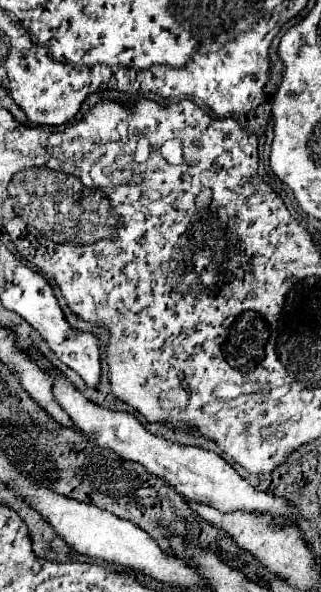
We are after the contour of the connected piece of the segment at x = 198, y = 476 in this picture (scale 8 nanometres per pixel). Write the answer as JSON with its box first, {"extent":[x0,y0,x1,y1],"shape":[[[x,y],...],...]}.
{"extent":[29,348,297,522],"shape":[[[29,348],[29,352],[31,352],[33,360],[39,360],[41,366],[49,368],[57,376],[55,398],[63,404],[65,412],[73,418],[75,426],[85,436],[89,436],[89,440],[95,446],[115,450],[121,458],[133,460],[133,462],[145,466],[149,474],[155,474],[155,476],[163,478],[165,482],[169,482],[181,496],[187,496],[189,500],[195,500],[195,502],[201,502],[201,504],[209,504],[209,506],[217,508],[219,512],[233,512],[233,510],[245,510],[245,512],[249,510],[249,512],[253,512],[255,510],[255,512],[269,512],[273,516],[283,516],[283,518],[287,518],[291,522],[297,520],[297,512],[295,512],[295,508],[291,504],[287,504],[283,498],[277,498],[277,496],[271,496],[271,494],[255,490],[247,480],[243,480],[215,452],[193,448],[193,446],[173,444],[173,442],[169,442],[165,438],[149,434],[133,414],[115,412],[115,410],[107,410],[107,408],[101,408],[101,406],[93,404],[57,368],[53,368],[51,362],[43,354],[39,354],[39,350]]]}

